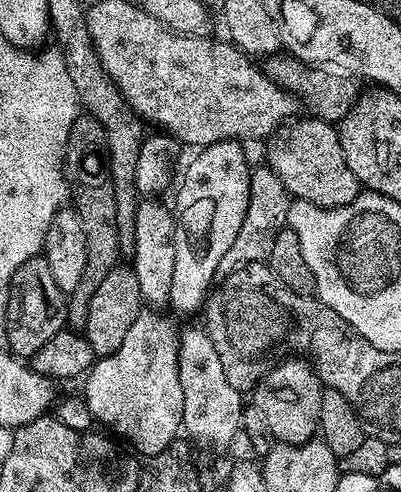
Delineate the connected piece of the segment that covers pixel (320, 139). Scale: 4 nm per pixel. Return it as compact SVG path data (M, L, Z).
M300 117L275 131L269 142L271 151L266 161L277 172L292 199L312 202L326 210L345 206L361 193L361 187L357 176L353 176L353 168L345 164L339 131L332 123L321 118L306 117Z

